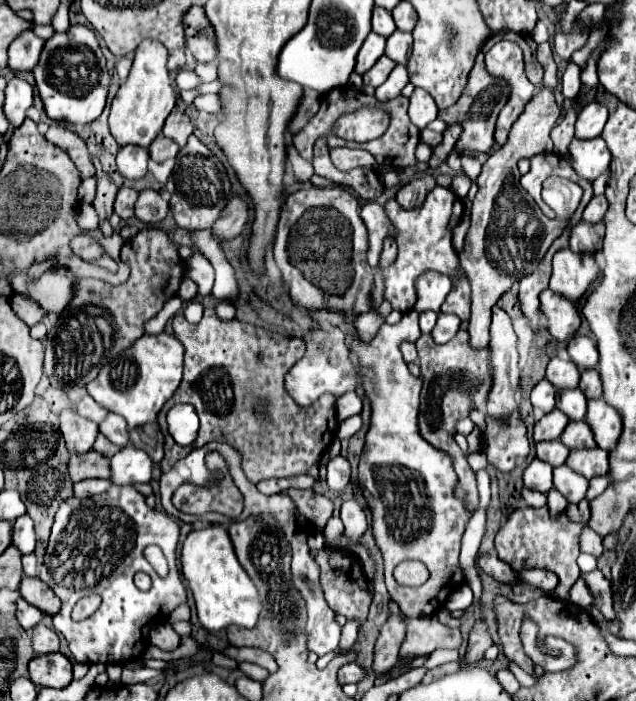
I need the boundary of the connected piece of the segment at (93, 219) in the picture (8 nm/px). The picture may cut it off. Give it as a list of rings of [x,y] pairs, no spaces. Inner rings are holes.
[[[81,203],[81,207],[79,207],[79,215],[77,215],[77,223],[83,227],[83,231],[97,229],[97,227],[99,227],[97,211],[95,211],[89,203]]]

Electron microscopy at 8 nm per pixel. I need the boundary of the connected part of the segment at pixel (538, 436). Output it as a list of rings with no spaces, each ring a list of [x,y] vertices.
[[[553,409],[551,413],[547,413],[543,419],[539,419],[535,423],[535,433],[533,433],[533,439],[535,441],[551,441],[551,439],[559,439],[563,429],[567,427],[569,423],[569,417],[559,411],[559,409]]]

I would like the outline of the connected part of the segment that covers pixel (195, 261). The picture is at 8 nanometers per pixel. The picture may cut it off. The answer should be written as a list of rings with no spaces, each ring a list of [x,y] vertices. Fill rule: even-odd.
[[[193,251],[191,259],[185,261],[185,275],[197,283],[197,287],[199,287],[199,297],[211,295],[213,275],[215,275],[215,273],[213,273],[211,263],[209,263],[199,251]]]

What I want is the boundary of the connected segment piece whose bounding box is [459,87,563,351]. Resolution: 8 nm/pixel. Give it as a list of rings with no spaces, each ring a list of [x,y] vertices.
[[[539,89],[537,95],[527,103],[523,115],[515,121],[509,141],[493,153],[485,163],[483,171],[477,177],[479,193],[473,199],[471,209],[471,227],[465,239],[465,251],[459,253],[461,267],[471,283],[471,321],[469,321],[469,345],[475,351],[487,349],[489,345],[489,325],[491,309],[497,299],[513,285],[515,279],[521,279],[527,273],[529,263],[537,263],[545,257],[551,243],[561,235],[557,219],[543,215],[539,205],[523,191],[519,185],[521,173],[517,171],[519,159],[533,157],[537,153],[553,151],[553,141],[549,137],[557,119],[561,117],[561,107],[555,103],[555,97],[549,89]]]

